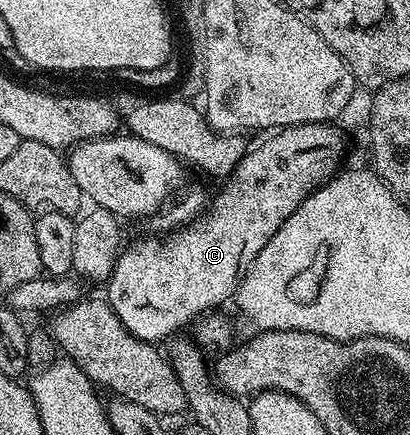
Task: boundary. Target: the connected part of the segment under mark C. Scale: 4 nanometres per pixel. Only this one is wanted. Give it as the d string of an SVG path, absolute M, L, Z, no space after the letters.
M311 123L310 125L289 125L285 129L276 130L258 149L250 148L245 154L245 158L240 161L229 174L224 182L225 187L218 193L217 198L212 198L211 204L207 211L202 212L196 221L190 221L188 225L170 232L168 235L153 235L157 237L149 237L146 241L137 241L133 246L126 248L124 252L117 258L117 263L113 267L113 272L107 278L107 286L109 285L109 294L107 300L109 306L115 311L115 315L119 317L123 323L123 327L127 331L131 331L131 335L135 335L141 341L151 341L154 343L164 342L166 339L172 338L174 334L185 324L196 322L202 315L208 314L216 305L221 305L225 300L232 298L237 292L237 286L241 284L242 276L246 269L249 268L251 262L257 258L259 251L263 251L263 247L267 247L267 243L275 235L275 231L279 231L279 227L283 227L283 223L287 223L287 219L291 219L293 212L304 203L308 197L320 189L330 177L334 176L342 168L341 156L345 153L345 137L337 130L338 126L333 123Z

